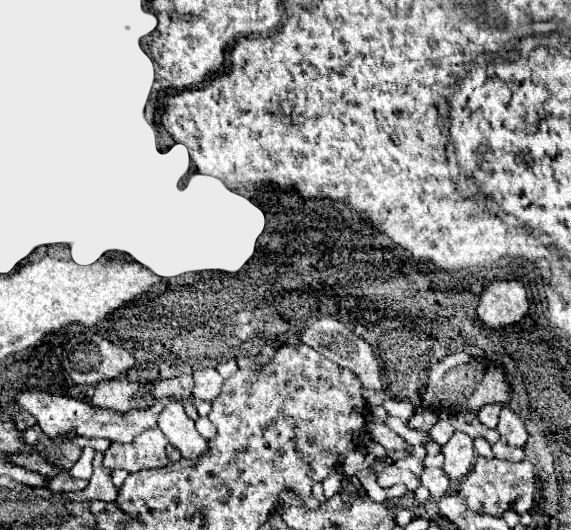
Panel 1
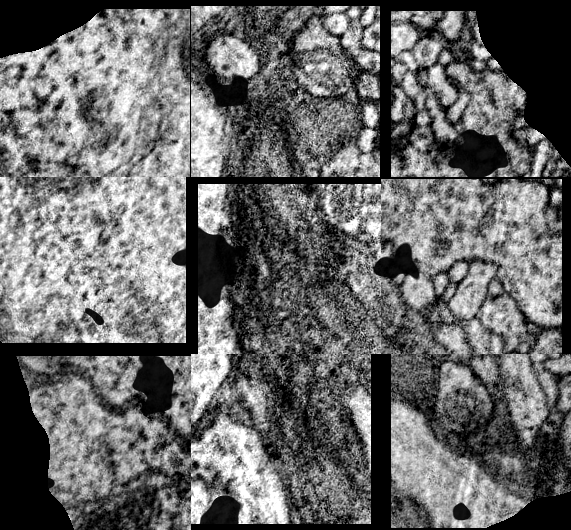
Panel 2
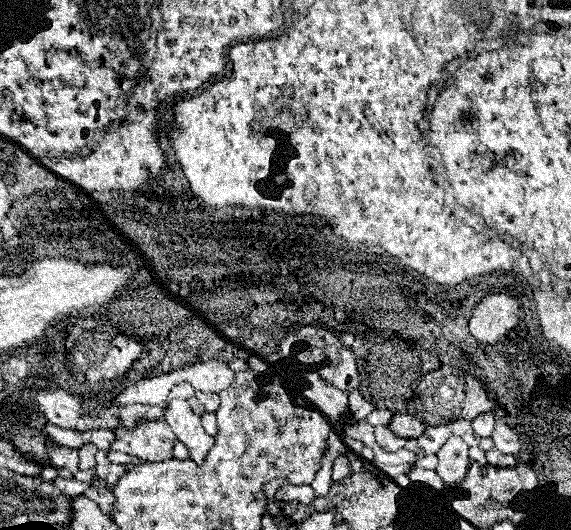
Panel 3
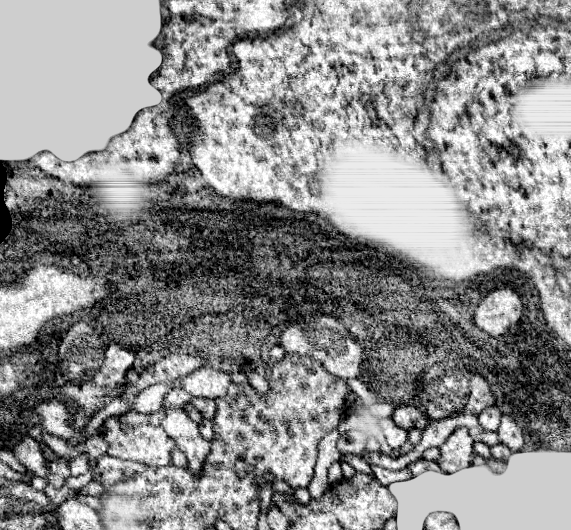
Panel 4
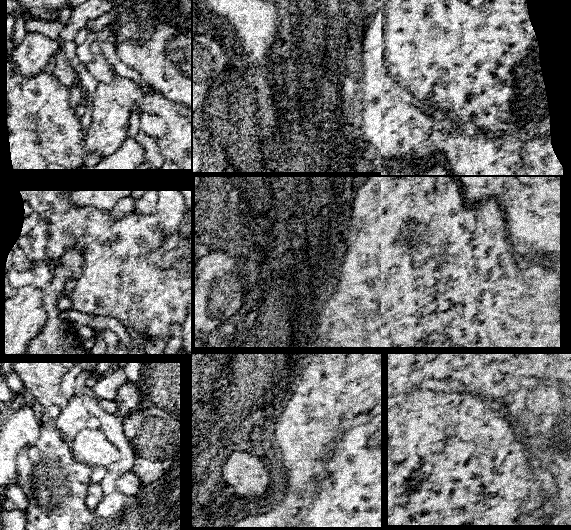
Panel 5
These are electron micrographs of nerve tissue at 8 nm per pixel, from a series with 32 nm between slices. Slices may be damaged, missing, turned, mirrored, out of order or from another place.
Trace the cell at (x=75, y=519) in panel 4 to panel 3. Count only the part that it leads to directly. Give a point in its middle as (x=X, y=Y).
(x=91, y=523)

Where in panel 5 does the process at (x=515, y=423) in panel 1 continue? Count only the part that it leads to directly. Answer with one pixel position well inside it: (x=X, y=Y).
(x=113, y=504)

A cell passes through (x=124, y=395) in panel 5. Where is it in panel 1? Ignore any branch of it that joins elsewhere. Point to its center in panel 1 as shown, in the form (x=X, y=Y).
(x=422, y=419)

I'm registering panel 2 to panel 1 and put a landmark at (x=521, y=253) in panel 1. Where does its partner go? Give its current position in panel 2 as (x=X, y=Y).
(x=175, y=64)

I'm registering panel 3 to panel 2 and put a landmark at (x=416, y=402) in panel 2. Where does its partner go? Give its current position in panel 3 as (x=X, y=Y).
(x=115, y=307)

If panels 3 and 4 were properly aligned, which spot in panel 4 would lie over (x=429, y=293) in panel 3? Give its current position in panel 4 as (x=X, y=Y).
(x=436, y=285)

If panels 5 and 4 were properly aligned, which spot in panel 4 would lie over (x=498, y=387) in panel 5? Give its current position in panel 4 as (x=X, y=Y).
(x=419, y=64)

